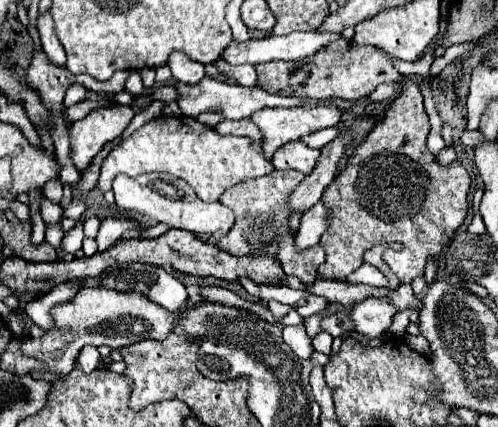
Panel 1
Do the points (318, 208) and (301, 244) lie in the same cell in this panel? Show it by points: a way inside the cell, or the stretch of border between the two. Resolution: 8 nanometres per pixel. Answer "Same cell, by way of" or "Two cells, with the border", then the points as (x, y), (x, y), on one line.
Same cell, by way of (309, 226)

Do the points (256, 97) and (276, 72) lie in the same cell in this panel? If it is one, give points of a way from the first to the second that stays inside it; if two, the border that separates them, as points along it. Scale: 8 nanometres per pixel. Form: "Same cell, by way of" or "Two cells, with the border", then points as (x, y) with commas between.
Two cells, with the border (258, 85), (261, 86), (264, 90), (271, 92), (272, 94), (276, 93), (279, 95), (296, 97), (306, 102)

